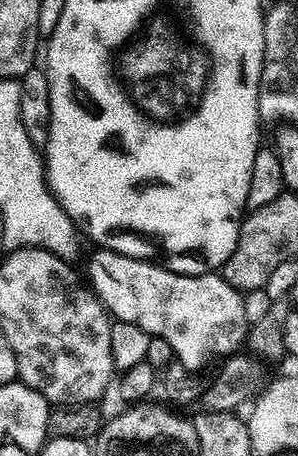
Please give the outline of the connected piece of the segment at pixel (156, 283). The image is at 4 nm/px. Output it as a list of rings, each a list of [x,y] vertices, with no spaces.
[[[101,247],[93,251],[95,253],[91,255],[90,262],[86,265],[85,276],[88,281],[90,276],[89,284],[106,312],[114,321],[135,324],[151,337],[165,339],[168,347],[172,347],[175,358],[185,369],[201,370],[201,365],[208,364],[213,357],[225,359],[245,342],[248,326],[242,307],[243,294],[233,289],[217,272],[184,275],[173,273],[165,265],[150,259],[120,255],[116,251]]]

